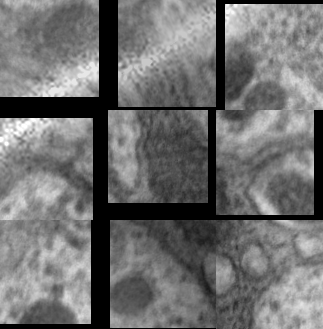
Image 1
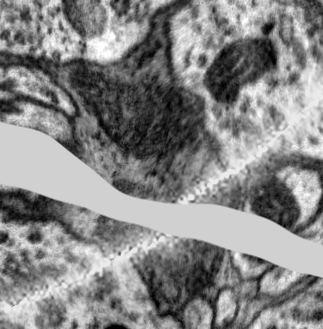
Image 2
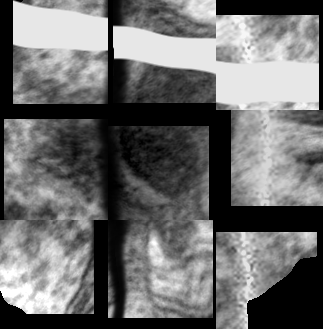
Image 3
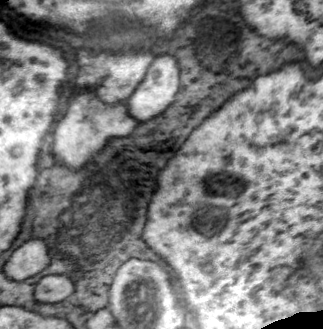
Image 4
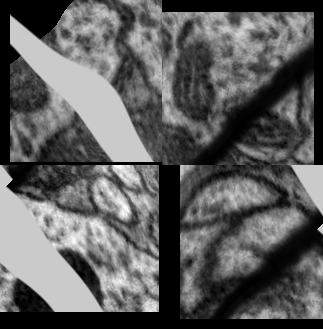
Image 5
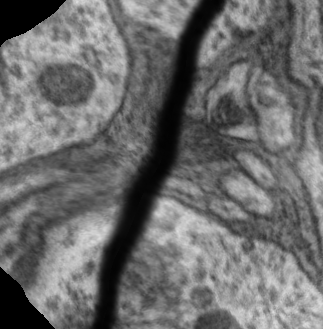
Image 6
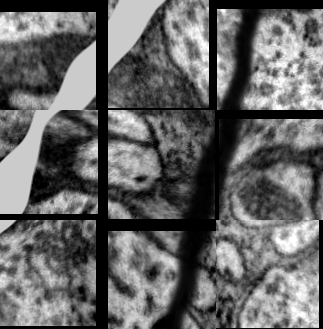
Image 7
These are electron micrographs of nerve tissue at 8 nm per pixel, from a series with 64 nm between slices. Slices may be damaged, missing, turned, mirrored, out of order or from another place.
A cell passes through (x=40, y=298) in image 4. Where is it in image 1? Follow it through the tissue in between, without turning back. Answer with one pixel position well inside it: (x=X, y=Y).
(x=255, y=258)

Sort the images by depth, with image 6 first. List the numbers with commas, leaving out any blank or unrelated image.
6, 3, 2, 5, 7, 1, 4

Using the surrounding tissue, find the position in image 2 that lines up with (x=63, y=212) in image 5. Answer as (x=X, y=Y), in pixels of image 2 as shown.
(x=149, y=305)

